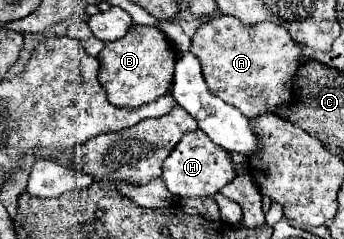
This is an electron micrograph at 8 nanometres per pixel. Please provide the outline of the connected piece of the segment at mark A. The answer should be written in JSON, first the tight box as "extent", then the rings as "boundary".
{"extent":[190,16,302,116],"boundary":[[[218,16],[196,30],[190,52],[200,60],[210,92],[246,116],[272,112],[294,100],[294,76],[302,52],[284,26],[272,22],[246,26],[232,16]]]}

